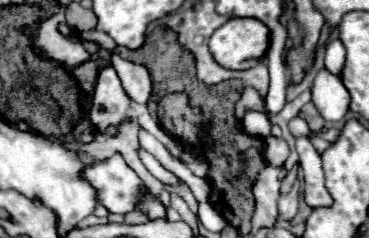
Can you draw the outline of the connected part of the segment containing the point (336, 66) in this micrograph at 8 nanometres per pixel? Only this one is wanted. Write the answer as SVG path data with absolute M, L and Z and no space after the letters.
M334 40L328 44L326 48L326 58L324 58L324 64L326 64L326 70L340 76L342 74L342 68L344 68L344 56L346 56L346 50L344 50L344 44L340 40Z

